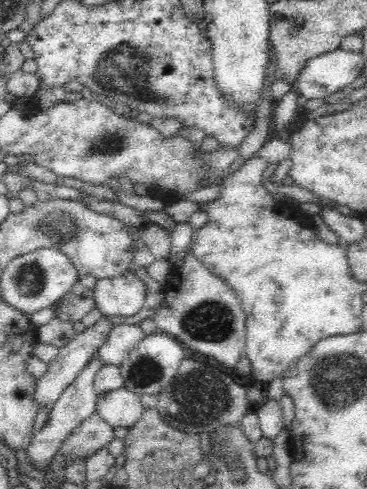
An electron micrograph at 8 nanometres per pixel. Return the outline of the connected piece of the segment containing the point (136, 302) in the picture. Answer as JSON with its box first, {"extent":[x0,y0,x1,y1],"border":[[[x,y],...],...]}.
{"extent":[90,270,145,317],"border":[[[125,270],[122,274],[101,278],[96,281],[90,292],[96,307],[102,315],[109,317],[129,317],[143,309],[145,301],[145,285],[132,271]]]}

